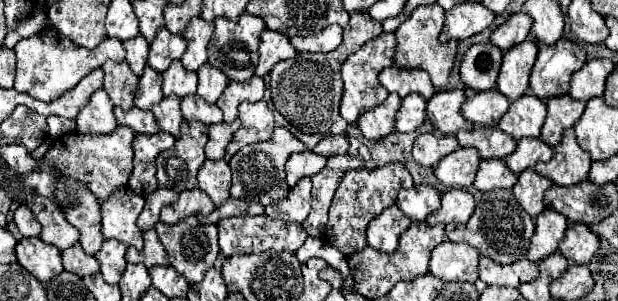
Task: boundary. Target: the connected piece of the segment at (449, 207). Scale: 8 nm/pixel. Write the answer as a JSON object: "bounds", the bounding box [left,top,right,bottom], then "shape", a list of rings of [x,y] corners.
{"bounds":[429,190,475,224],"shape":[[[449,190],[441,196],[441,208],[431,216],[429,224],[463,224],[471,218],[471,212],[475,210],[473,194],[465,190]]]}

